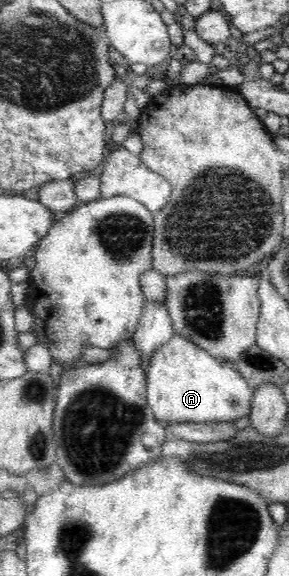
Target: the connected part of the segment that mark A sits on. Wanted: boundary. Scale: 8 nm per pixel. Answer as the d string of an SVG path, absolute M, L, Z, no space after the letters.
M174 334L155 349L146 373L149 406L163 428L172 423L234 422L250 414L254 392L227 363L217 360L191 340Z

